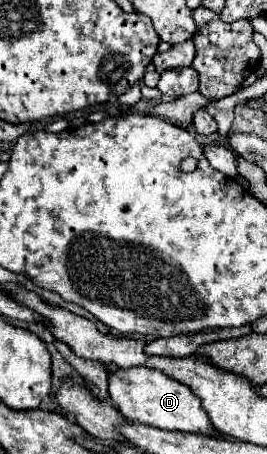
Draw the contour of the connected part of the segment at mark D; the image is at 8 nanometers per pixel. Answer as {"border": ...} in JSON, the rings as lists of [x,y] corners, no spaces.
{"border":[[[148,367],[118,369],[116,373],[110,375],[108,391],[110,391],[110,399],[120,407],[120,413],[130,421],[166,429],[166,431],[220,437],[214,425],[210,425],[210,419],[202,409],[198,395],[194,395],[188,385],[182,385],[180,381],[164,375],[162,371],[148,369]]]}

